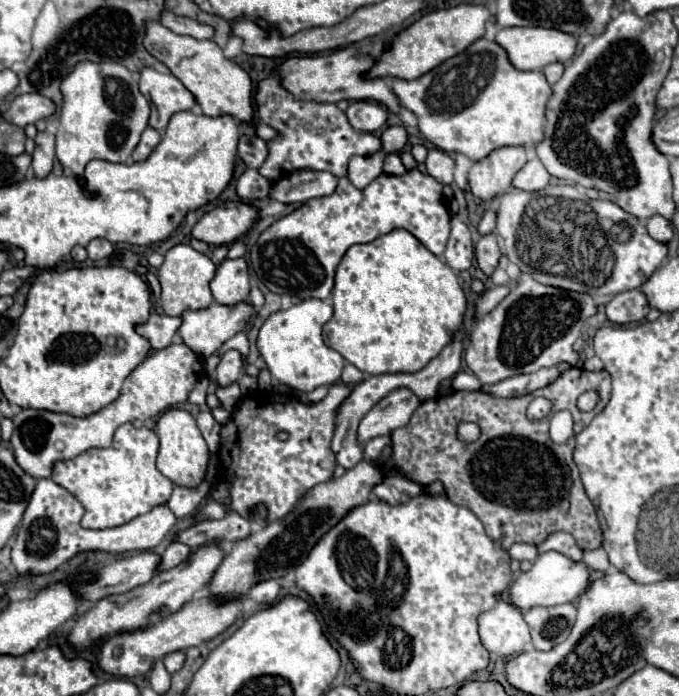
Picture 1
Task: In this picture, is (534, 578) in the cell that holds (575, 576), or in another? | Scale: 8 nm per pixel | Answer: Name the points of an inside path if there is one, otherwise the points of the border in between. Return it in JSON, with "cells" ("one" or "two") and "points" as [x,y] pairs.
{"cells":"one","points":[[555,574]]}

